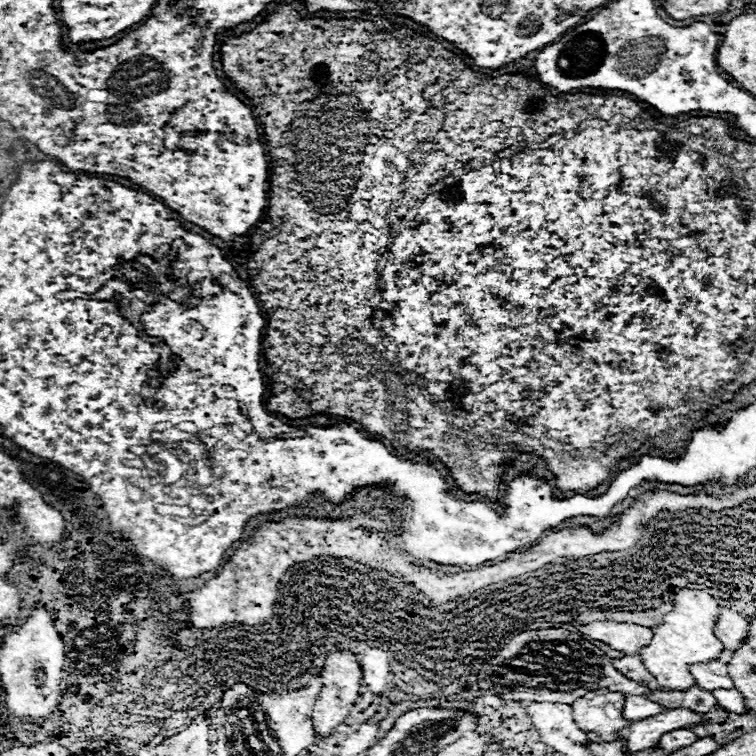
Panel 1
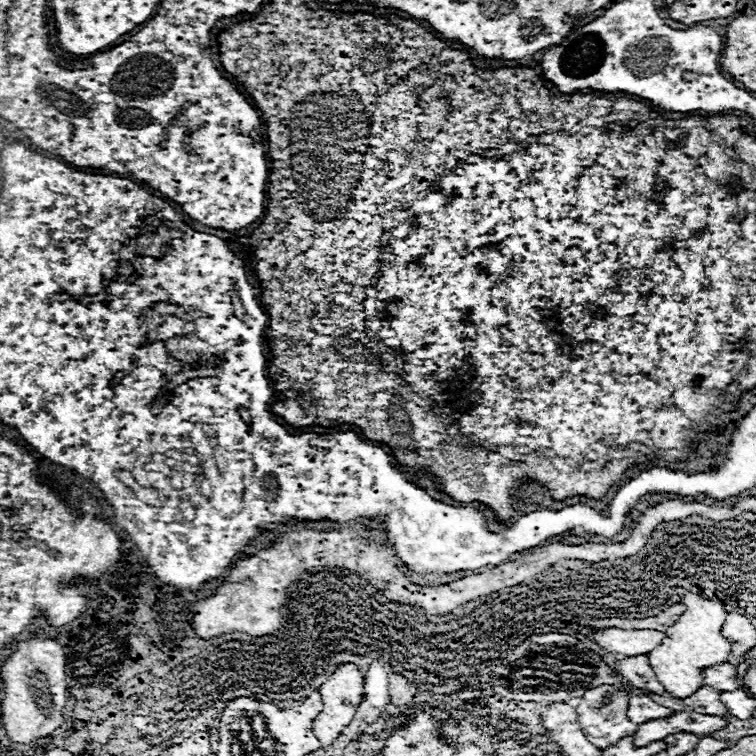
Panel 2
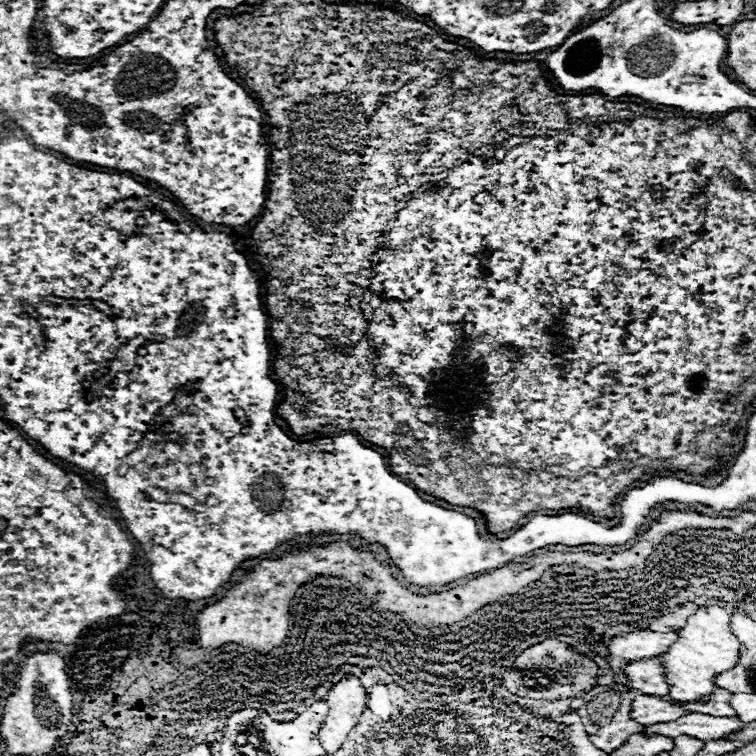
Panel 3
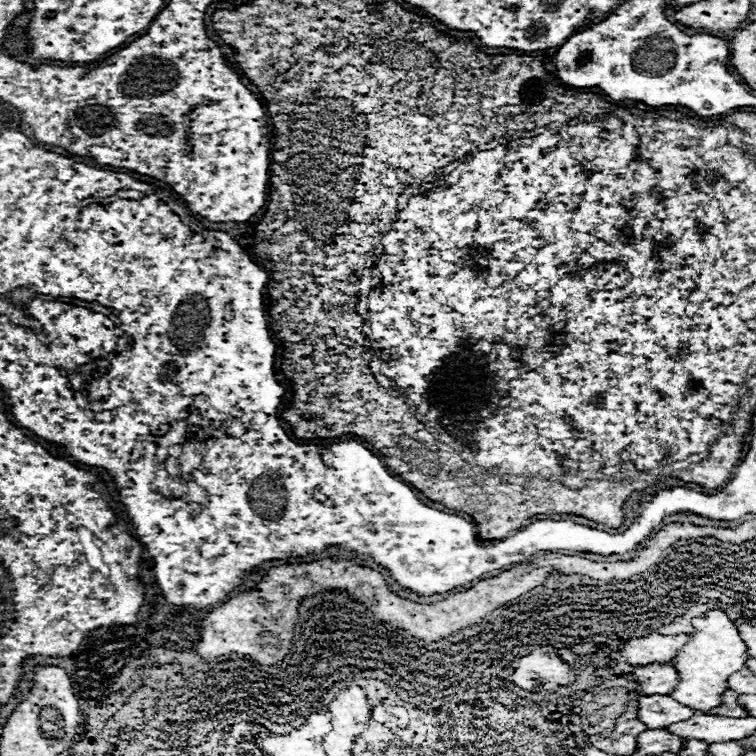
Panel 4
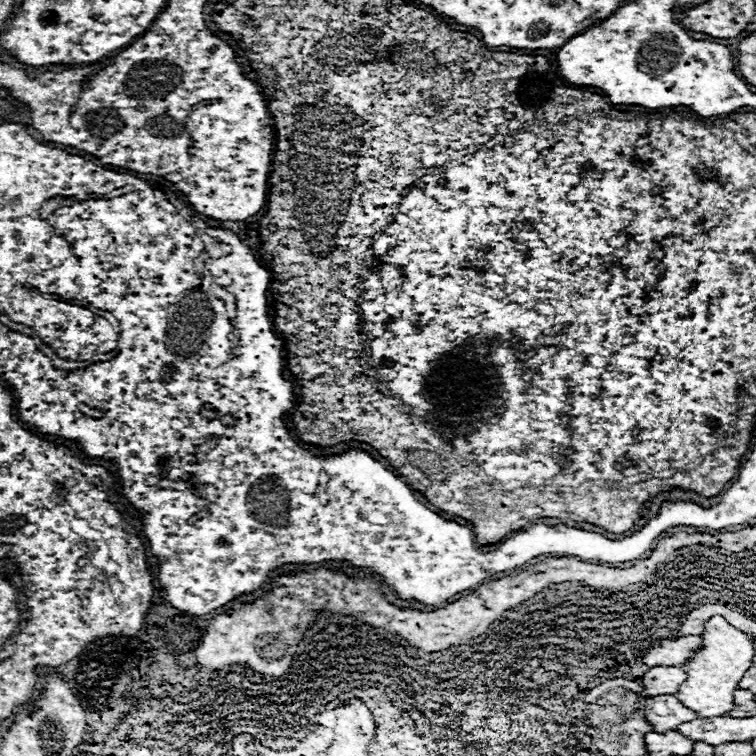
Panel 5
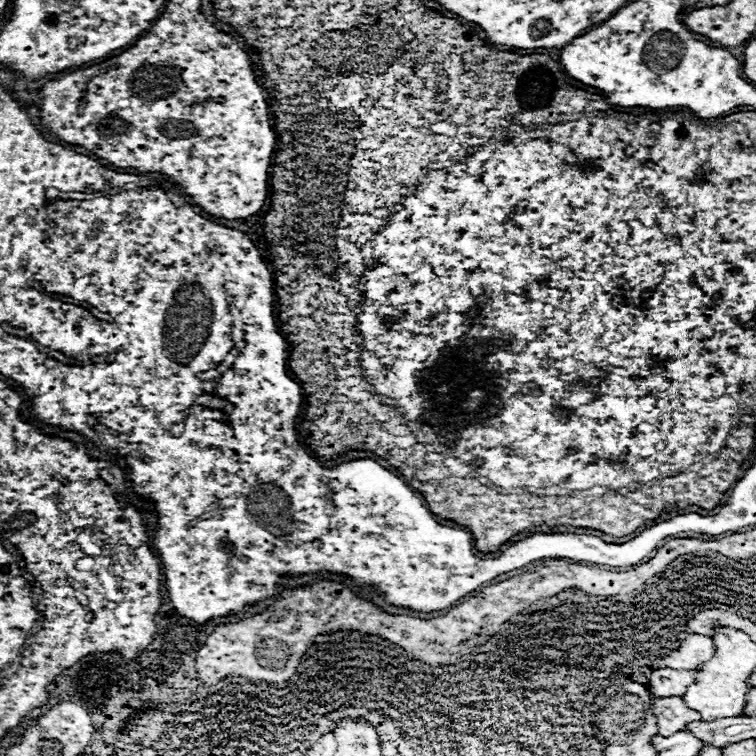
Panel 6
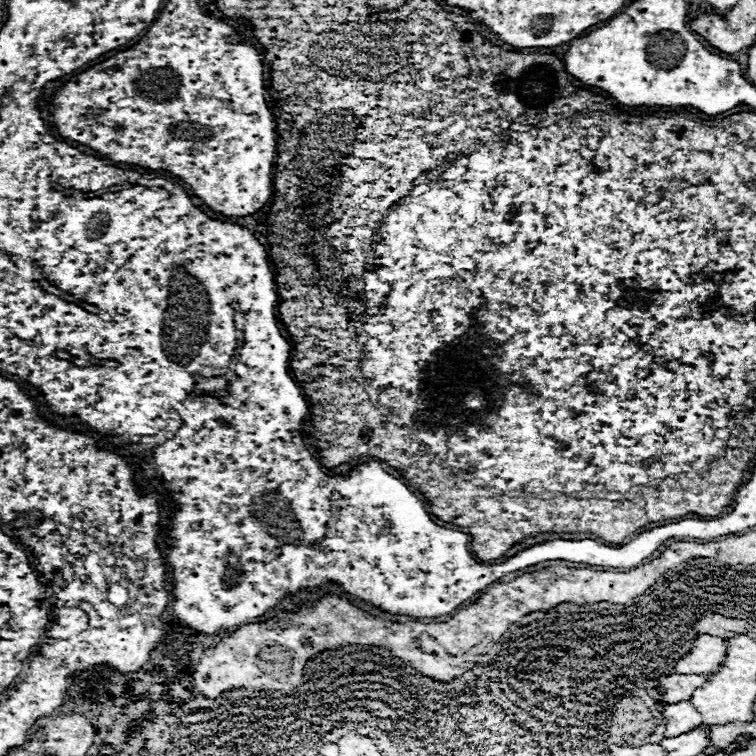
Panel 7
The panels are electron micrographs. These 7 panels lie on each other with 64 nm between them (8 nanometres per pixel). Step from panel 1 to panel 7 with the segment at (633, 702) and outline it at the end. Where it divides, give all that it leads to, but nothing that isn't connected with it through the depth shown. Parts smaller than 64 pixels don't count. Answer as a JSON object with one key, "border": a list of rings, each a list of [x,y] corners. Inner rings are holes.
{"border":[[[678,702],[678,704],[664,704],[662,708],[664,718],[668,720],[666,736],[680,736],[684,732],[690,732],[698,726],[702,726],[702,716],[694,708],[692,702]]]}

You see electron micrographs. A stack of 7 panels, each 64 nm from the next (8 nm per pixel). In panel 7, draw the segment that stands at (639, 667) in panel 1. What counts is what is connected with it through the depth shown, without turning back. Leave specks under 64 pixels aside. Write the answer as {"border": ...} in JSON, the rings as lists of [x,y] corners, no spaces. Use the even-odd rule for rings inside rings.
{"border":[[[666,674],[660,678],[660,686],[664,690],[664,700],[666,702],[682,702],[690,700],[694,694],[694,688],[702,688],[706,684],[704,676],[686,676],[686,674]]]}

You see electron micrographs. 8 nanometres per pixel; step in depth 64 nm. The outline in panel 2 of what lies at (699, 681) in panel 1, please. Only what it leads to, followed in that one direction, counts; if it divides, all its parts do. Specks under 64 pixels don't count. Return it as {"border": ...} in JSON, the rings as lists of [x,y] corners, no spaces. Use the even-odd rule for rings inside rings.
{"border":[[[722,664],[722,666],[716,666],[712,670],[706,670],[704,672],[704,682],[712,688],[718,688],[722,692],[732,692],[732,690],[738,690],[740,684],[736,680],[736,666],[732,664]]]}

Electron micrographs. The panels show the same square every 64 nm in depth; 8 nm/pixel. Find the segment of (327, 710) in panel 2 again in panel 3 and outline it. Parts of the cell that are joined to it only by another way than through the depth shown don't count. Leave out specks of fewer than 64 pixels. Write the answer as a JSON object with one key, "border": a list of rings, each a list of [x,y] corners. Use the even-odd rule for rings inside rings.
{"border":[[[346,676],[332,686],[326,696],[326,704],[330,712],[322,724],[320,742],[326,754],[334,754],[342,748],[346,736],[366,710],[366,690],[358,678]]]}

